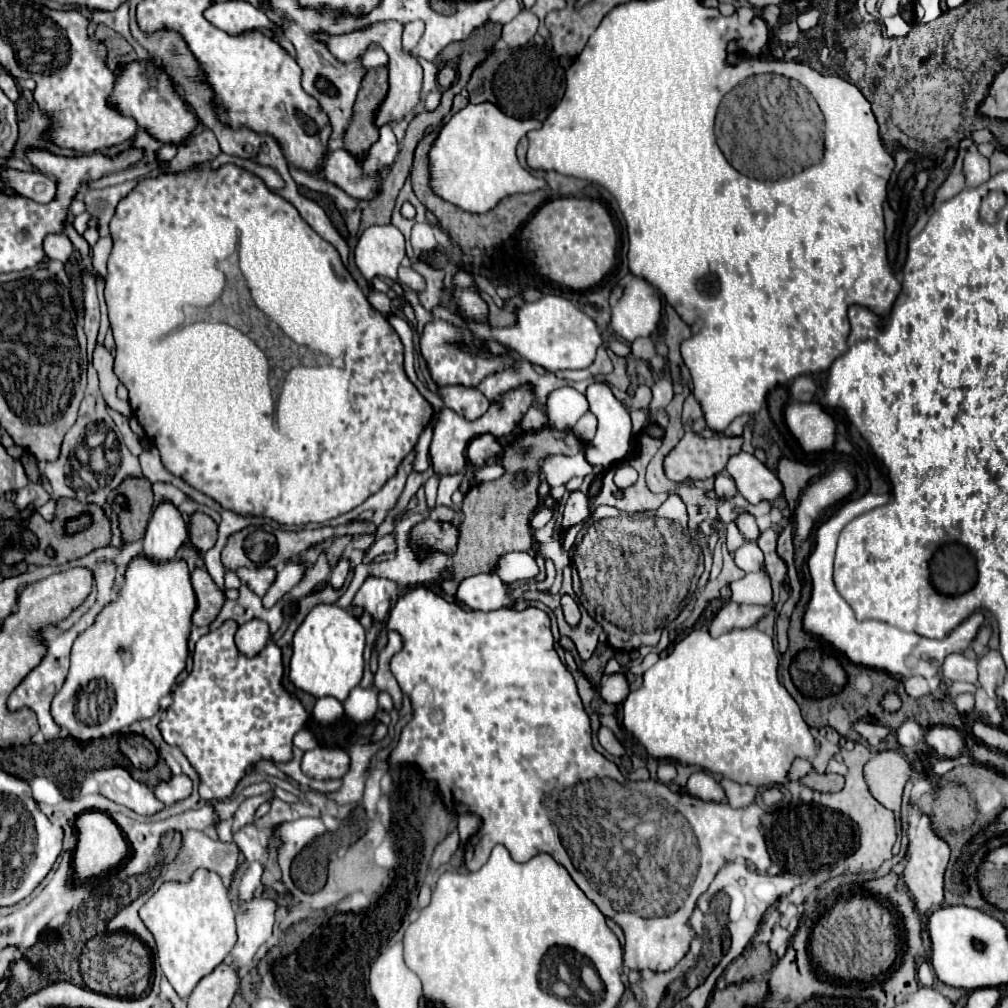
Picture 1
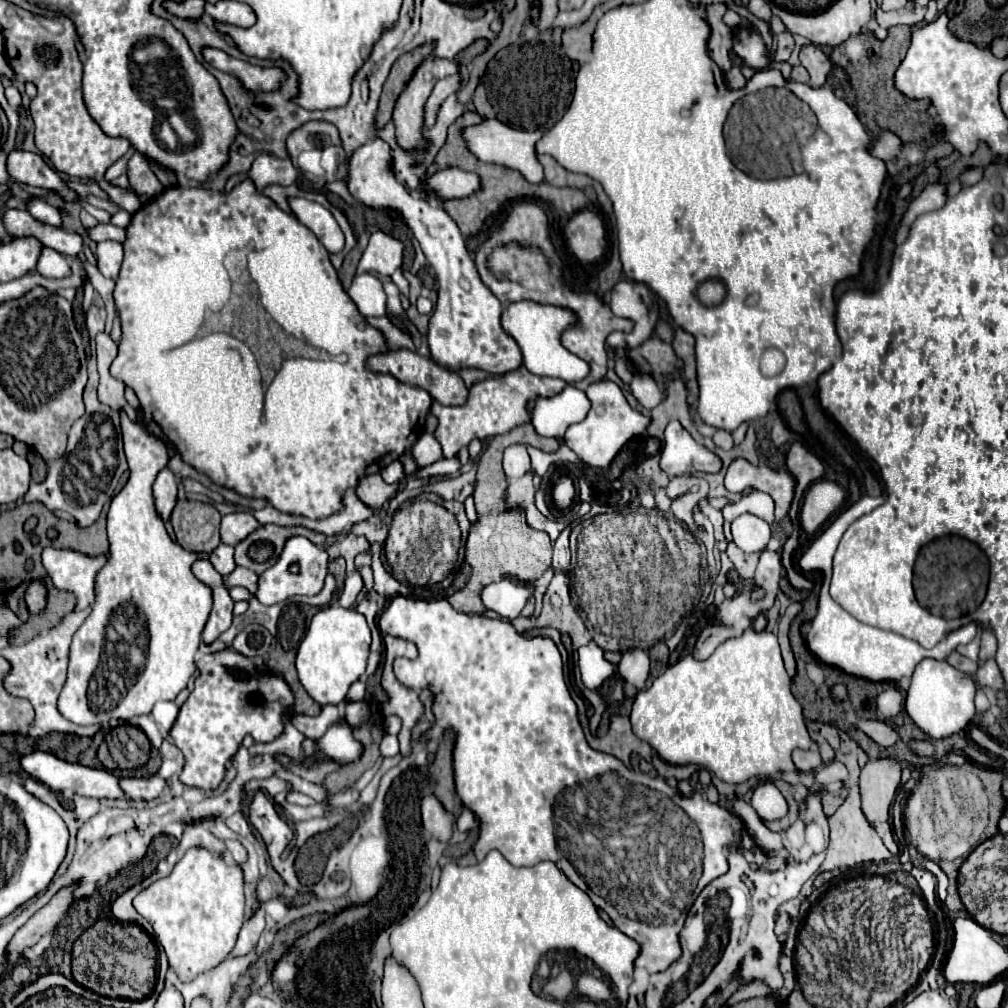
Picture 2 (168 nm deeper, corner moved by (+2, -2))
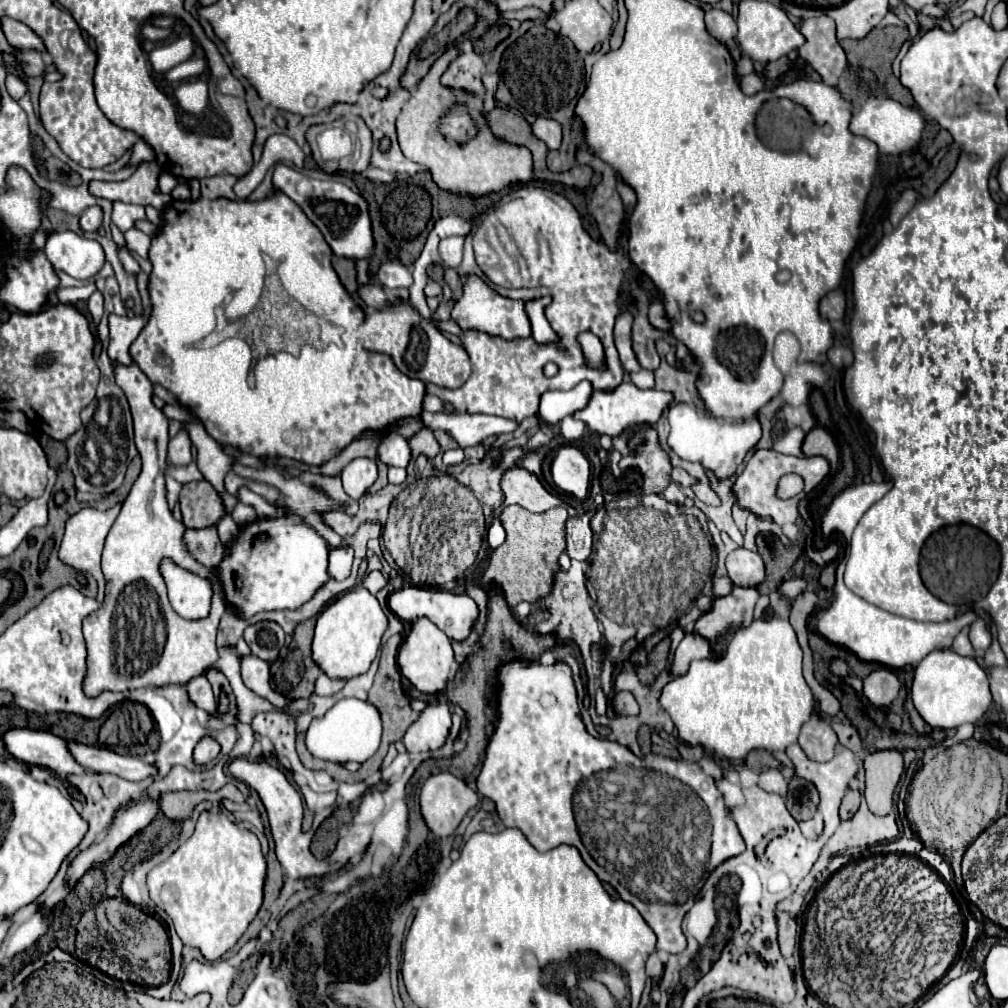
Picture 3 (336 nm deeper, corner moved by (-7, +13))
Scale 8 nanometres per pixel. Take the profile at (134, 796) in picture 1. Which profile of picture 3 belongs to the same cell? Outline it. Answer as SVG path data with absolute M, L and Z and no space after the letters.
M16 727L16 729L8 729L2 739L6 751L14 759L24 761L28 765L46 767L60 775L84 771L66 749L66 743L48 731L32 731L32 729Z

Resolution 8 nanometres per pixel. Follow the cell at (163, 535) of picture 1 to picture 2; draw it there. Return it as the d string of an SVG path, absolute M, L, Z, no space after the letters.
M163 468L153 484L153 500L155 500L155 510L159 512L159 516L163 516L163 522L167 524L171 520L171 508L175 508L177 504L177 480L175 476Z

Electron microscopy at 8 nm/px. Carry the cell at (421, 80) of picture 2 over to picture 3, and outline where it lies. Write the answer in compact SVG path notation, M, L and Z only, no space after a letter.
M448 49L428 71L428 75L420 81L418 89L412 93L410 101L404 105L398 121L396 121L396 131L398 131L398 143L402 153L428 167L434 181L438 183L440 189L446 189L450 193L468 193L472 197L486 195L492 191L500 191L506 185L512 183L528 183L532 179L532 153L524 145L512 145L502 139L496 139L494 133L482 125L478 131L478 137L470 141L464 147L454 145L452 141L444 139L436 125L440 121L440 115L448 111L448 107L456 101L464 101L466 93L448 89L440 83L440 75L448 69L450 61L460 55L460 49Z

